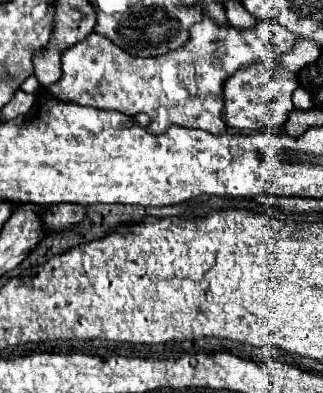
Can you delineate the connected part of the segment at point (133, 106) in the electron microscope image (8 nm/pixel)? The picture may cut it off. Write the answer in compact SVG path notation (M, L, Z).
M204 18L190 28L190 40L182 48L144 60L130 56L106 36L92 32L64 52L62 78L48 92L64 102L118 110L126 116L146 112L152 118L148 128L154 134L166 132L172 124L224 134L228 128L222 100L224 82L244 66L280 60L296 42L294 34L274 22L258 22L256 30L242 30L240 34L242 40L234 40L234 28L220 28L214 20Z

